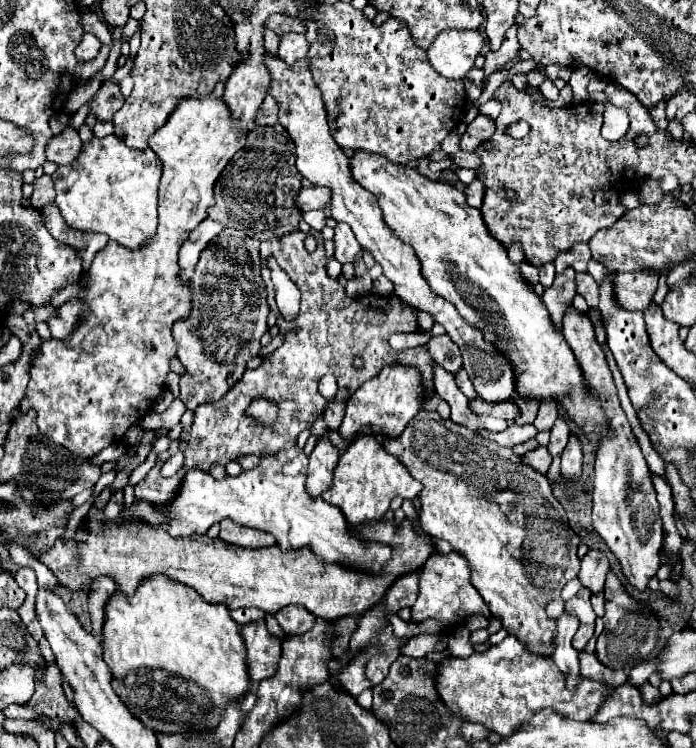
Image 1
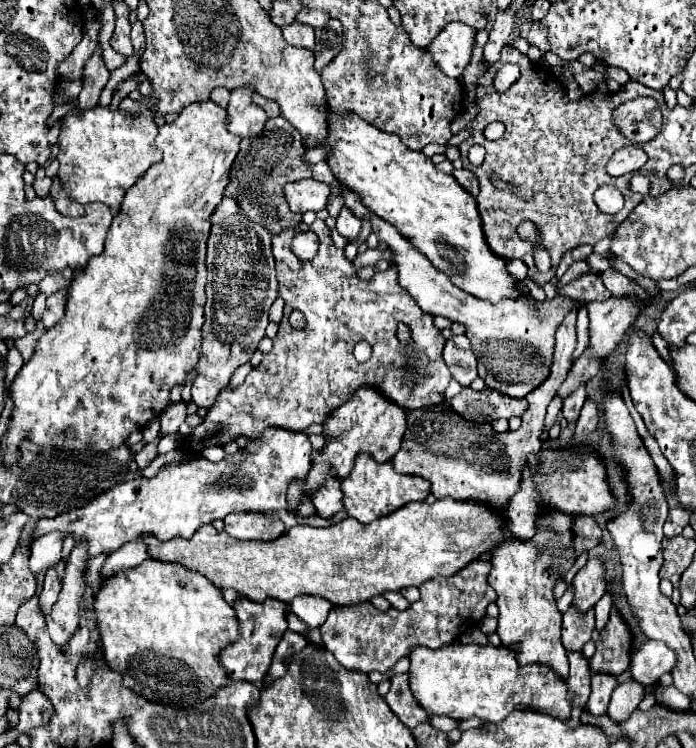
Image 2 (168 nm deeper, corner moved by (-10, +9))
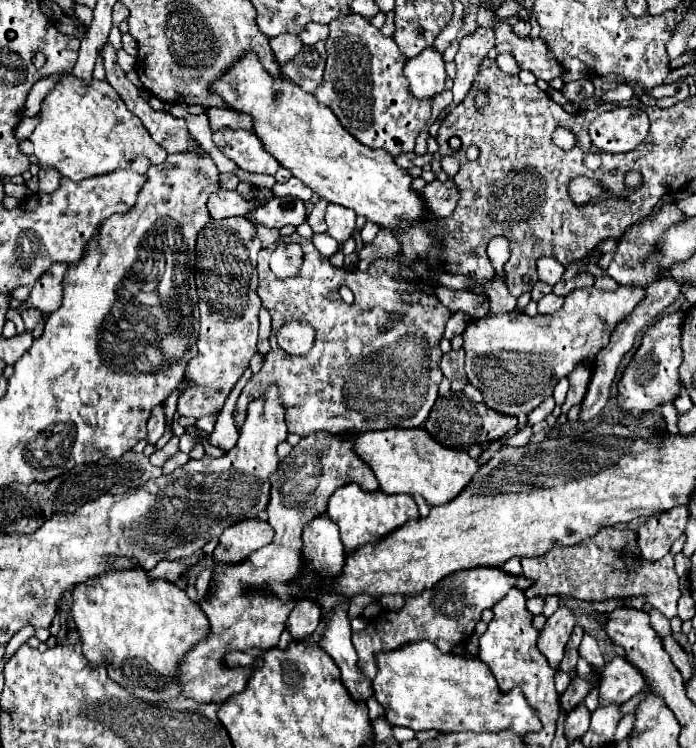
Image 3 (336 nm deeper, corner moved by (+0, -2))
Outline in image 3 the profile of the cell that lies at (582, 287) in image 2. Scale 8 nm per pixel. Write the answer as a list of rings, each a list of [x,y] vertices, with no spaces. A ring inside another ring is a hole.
[[[547,294],[539,300],[539,314],[551,314],[555,310],[559,310],[563,304],[563,296],[555,296],[555,294]]]

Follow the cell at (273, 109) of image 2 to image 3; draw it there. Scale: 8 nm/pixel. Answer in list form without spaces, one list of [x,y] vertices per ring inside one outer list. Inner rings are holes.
[[[209,108],[209,122],[211,122],[211,130],[223,128],[223,126],[253,130],[253,118],[233,108]]]

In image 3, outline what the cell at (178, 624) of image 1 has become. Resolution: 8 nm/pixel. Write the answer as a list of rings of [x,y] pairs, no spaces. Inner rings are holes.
[[[141,568],[113,570],[73,588],[73,618],[81,636],[83,654],[89,664],[105,666],[109,678],[145,702],[165,702],[181,698],[181,684],[177,678],[181,660],[193,646],[207,640],[211,624],[197,602],[191,602],[183,588],[167,580],[149,580]]]

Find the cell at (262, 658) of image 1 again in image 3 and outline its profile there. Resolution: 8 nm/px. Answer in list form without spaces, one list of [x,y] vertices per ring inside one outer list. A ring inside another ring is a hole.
[[[321,430],[301,438],[301,442],[293,446],[293,452],[281,460],[281,468],[271,476],[271,500],[267,506],[269,524],[275,530],[275,538],[269,546],[253,552],[247,560],[227,564],[221,572],[215,572],[209,588],[209,600],[201,602],[201,608],[211,620],[211,634],[209,640],[197,644],[197,648],[193,648],[193,652],[189,652],[179,666],[183,696],[203,704],[223,704],[233,694],[241,694],[245,690],[253,664],[225,666],[221,658],[233,650],[259,648],[261,652],[267,652],[277,646],[279,636],[285,630],[285,620],[293,610],[293,602],[285,604],[277,598],[265,596],[263,586],[271,580],[289,580],[299,572],[303,526],[313,516],[327,510],[327,502],[335,488],[345,482],[357,482],[363,490],[379,490],[373,470],[355,452],[355,436],[357,432],[337,436]]]

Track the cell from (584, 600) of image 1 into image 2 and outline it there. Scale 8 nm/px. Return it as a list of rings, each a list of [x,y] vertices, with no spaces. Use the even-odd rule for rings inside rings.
[[[569,607],[569,611],[563,615],[563,645],[567,651],[581,651],[583,645],[591,639],[595,627],[595,615],[579,613],[575,607]]]

